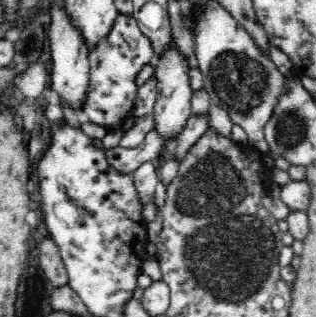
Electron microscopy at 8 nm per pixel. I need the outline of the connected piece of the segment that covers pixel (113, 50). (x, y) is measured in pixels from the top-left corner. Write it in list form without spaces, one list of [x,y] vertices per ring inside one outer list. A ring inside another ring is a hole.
[[[117,16],[115,26],[109,36],[101,41],[88,57],[90,63],[90,81],[86,101],[82,112],[89,120],[100,124],[107,130],[120,129],[119,120],[130,116],[138,90],[135,84],[137,74],[148,64],[155,61],[151,41],[140,32],[134,18]]]

